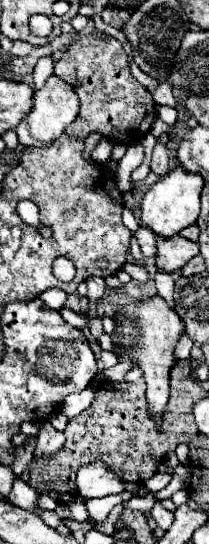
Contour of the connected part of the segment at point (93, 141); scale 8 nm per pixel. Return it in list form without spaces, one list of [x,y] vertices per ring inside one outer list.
[[[95,132],[92,133],[90,136],[88,136],[86,140],[84,140],[86,146],[84,150],[84,157],[90,164],[95,165],[95,162],[91,159],[91,152],[96,147],[96,145],[100,142],[101,139],[102,139],[102,135]]]

